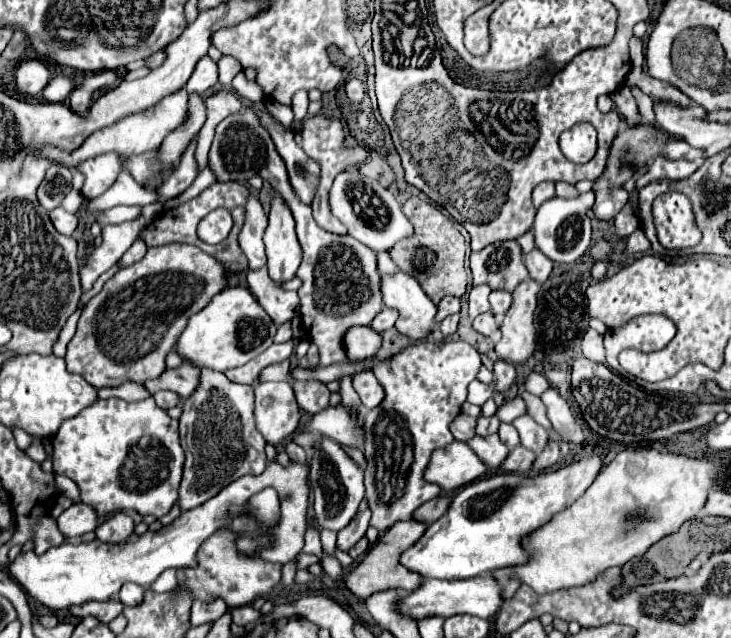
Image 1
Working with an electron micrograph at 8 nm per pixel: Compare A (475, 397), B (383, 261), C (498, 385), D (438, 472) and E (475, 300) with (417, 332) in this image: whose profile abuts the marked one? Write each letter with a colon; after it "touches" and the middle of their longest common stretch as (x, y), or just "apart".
A: apart
B: touches (389, 273)
C: apart
D: apart
E: apart

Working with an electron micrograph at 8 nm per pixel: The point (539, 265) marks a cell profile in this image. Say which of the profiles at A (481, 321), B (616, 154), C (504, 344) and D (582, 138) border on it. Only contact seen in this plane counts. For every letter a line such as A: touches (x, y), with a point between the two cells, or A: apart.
A: apart
B: apart
C: touches (535, 280)
D: apart

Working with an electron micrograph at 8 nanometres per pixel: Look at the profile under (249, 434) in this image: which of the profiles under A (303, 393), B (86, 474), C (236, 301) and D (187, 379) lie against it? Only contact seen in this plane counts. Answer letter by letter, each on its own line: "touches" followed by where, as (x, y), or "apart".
A: apart
B: touches (177, 492)
C: touches (212, 368)
D: touches (196, 386)

